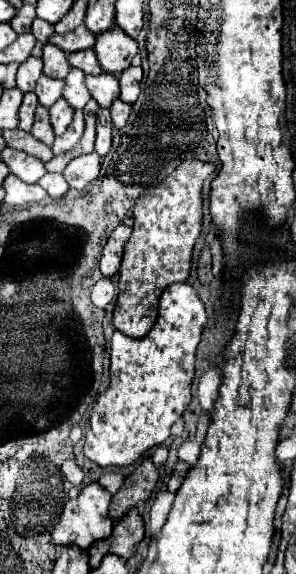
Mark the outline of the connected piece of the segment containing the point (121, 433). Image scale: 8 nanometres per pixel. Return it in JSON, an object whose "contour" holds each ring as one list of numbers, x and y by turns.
{"contour":[[172,284,164,290,158,308,158,320,152,330,140,338,128,338,122,332,114,332,110,348,110,386,98,396,90,412,90,430,86,432,84,454,98,466,130,466,144,452,162,444,170,436,170,426,184,414,190,404,190,384,194,380,194,354,206,324,206,310,198,294,190,284]]}

